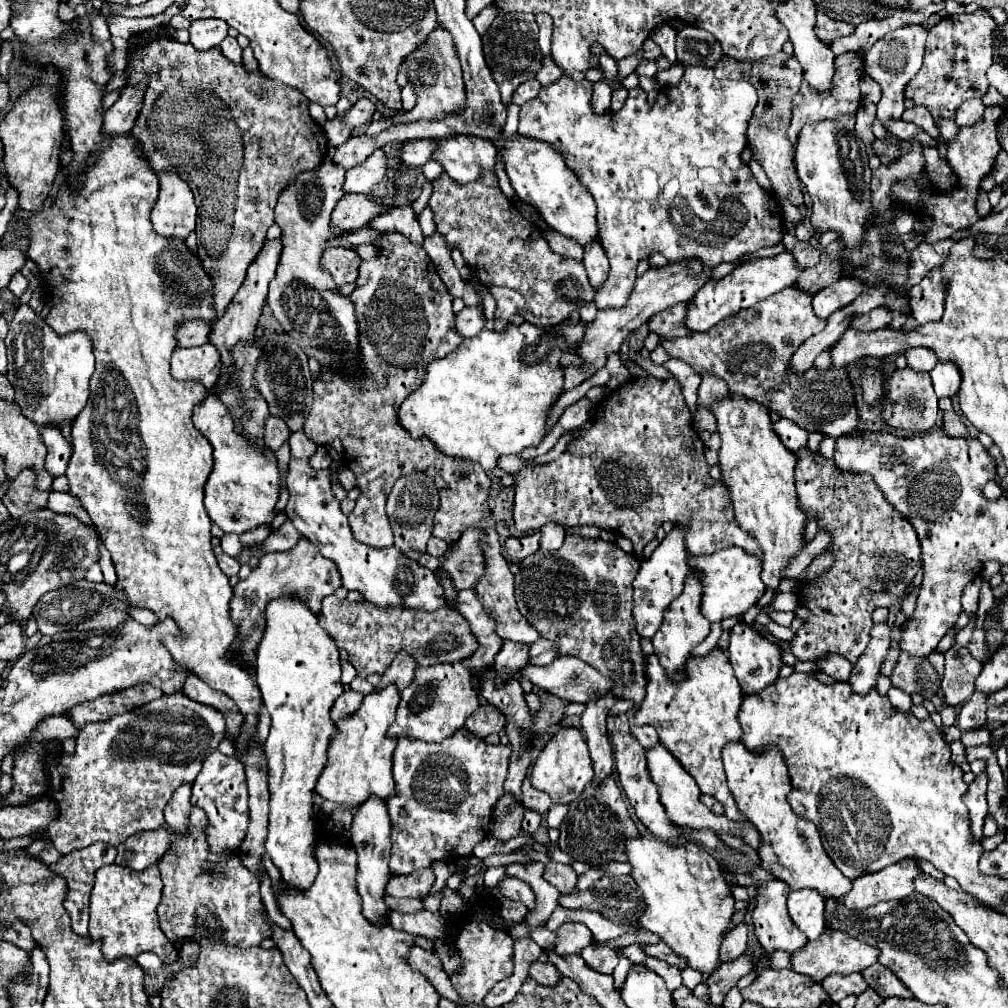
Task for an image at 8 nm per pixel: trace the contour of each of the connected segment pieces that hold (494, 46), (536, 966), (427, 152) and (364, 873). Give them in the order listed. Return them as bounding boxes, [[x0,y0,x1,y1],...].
[[482,13,542,105],[528,961,560,985],[398,139,436,167],[352,797,390,927]]

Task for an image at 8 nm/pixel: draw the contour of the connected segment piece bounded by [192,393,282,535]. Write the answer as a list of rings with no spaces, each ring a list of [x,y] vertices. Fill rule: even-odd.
[[[214,393],[195,406],[192,421],[214,447],[214,467],[204,485],[204,507],[208,517],[224,533],[236,535],[260,525],[270,525],[278,513],[276,503],[282,489],[274,451],[258,447],[242,437],[242,433],[234,427],[230,411]]]

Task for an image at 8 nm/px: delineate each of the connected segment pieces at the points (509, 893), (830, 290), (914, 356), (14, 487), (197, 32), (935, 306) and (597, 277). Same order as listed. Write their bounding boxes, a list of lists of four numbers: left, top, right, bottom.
[[500,877,536,911],[814,277,864,319],[904,349,936,371],[2,473,48,517],[188,19,228,49],[908,267,948,325],[584,241,608,289]]

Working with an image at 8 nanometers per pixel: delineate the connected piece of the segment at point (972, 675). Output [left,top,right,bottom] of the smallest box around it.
[942,647,982,707]

